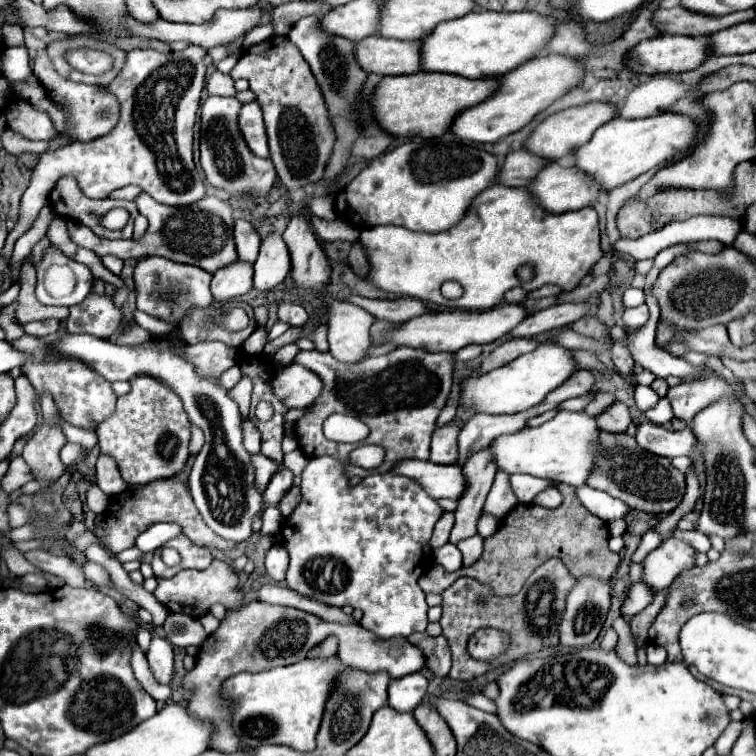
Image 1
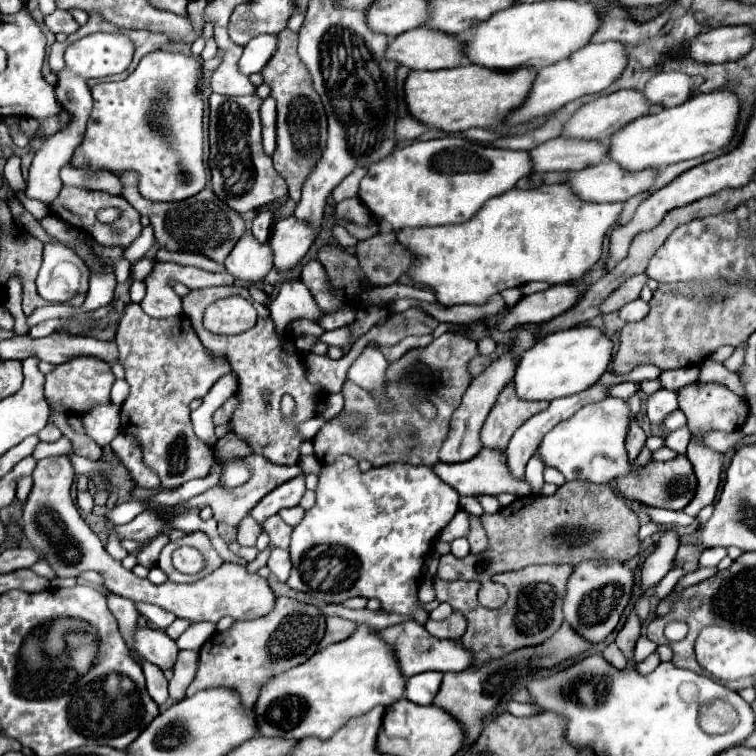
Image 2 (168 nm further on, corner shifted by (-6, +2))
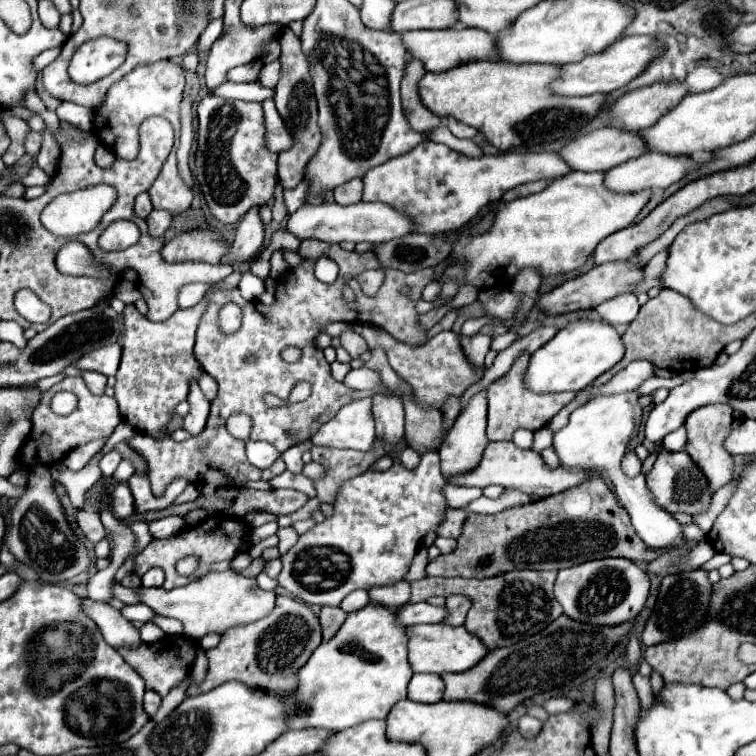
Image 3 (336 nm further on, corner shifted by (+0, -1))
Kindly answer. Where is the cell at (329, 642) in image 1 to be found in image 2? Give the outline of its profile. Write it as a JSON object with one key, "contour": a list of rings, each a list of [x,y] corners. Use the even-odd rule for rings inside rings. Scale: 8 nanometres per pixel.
{"contour":[[[328,616],[328,618],[326,618],[326,624],[328,624],[326,636],[324,636],[324,638],[320,640],[320,644],[318,644],[320,650],[326,648],[328,644],[346,640],[346,638],[354,632],[354,628],[356,628],[356,624],[354,624],[352,620],[344,620],[344,618],[340,618],[340,616]]]}

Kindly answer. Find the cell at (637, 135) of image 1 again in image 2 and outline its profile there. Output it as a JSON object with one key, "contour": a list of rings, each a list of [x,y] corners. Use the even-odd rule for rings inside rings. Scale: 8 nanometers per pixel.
{"contour":[[[716,90],[708,94],[694,94],[680,106],[672,108],[662,108],[654,114],[642,116],[630,124],[626,124],[622,130],[618,130],[610,140],[608,140],[608,160],[618,162],[626,170],[644,170],[648,166],[652,168],[664,168],[688,158],[698,158],[710,152],[718,152],[724,146],[728,146],[736,134],[736,124],[740,116],[740,98],[730,92],[730,90]]]}

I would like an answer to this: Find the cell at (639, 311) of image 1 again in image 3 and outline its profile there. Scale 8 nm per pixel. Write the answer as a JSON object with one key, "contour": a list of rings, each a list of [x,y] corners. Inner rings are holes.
{"contour":[[[632,293],[618,295],[616,299],[608,299],[596,307],[598,315],[610,325],[628,325],[638,315],[638,299]]]}

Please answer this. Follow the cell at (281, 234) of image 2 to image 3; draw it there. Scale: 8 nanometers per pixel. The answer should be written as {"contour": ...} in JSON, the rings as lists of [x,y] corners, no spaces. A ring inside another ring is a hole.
{"contour":[[[322,203],[316,207],[302,205],[296,213],[288,217],[286,231],[298,237],[300,241],[304,239],[318,239],[326,243],[342,243],[342,241],[352,241],[352,243],[384,243],[396,237],[404,237],[412,233],[412,223],[404,217],[398,215],[392,207],[384,203],[354,203],[354,205],[338,205],[338,203]]]}

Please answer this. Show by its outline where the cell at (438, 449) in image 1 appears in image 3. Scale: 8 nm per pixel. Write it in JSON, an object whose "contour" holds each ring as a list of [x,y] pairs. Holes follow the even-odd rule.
{"contour":[[[486,389],[476,393],[458,415],[452,431],[442,441],[440,467],[442,475],[458,475],[480,463],[480,455],[488,445],[486,439]]]}

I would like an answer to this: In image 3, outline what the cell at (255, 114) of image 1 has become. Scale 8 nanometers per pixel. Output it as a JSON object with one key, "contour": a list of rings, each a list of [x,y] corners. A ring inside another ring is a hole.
{"contour":[[[272,99],[262,101],[264,107],[264,125],[266,125],[266,147],[272,153],[282,153],[288,149],[288,131],[284,131],[284,123],[280,123],[280,115],[272,103]]]}

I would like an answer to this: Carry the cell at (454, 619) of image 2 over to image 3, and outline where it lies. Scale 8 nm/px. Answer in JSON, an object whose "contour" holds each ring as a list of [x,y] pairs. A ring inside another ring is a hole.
{"contour":[[[452,595],[446,599],[446,621],[442,621],[444,625],[450,625],[450,627],[458,627],[458,625],[464,625],[464,619],[466,619],[466,613],[470,609],[470,599],[464,597],[464,595]]]}

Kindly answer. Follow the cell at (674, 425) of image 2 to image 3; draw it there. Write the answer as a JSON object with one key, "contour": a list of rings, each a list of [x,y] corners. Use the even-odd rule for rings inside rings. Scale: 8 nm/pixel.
{"contour":[[[680,427],[680,429],[672,431],[672,433],[668,433],[668,435],[664,437],[662,445],[664,445],[664,449],[668,449],[668,451],[682,451],[684,445],[686,445],[686,429]]]}

